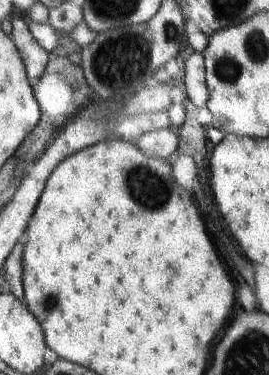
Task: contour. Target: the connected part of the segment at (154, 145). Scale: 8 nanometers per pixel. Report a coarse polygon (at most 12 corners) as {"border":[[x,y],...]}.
{"border":[[172,127],[146,132],[136,147],[148,157],[171,160],[178,147]]}

